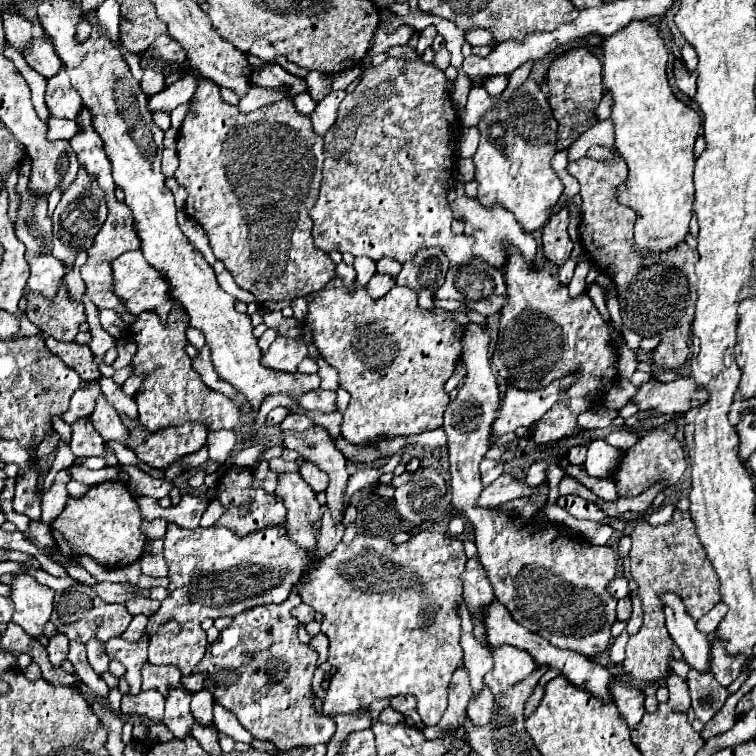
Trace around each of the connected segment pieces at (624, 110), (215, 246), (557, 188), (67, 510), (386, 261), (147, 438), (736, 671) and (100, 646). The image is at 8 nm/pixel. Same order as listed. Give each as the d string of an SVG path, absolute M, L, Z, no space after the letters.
M636 20L624 30L604 40L602 74L604 74L604 90L610 90L614 96L614 110L612 110L614 132L616 132L614 146L628 164L628 182L620 190L620 202L628 204L638 216L634 226L636 248L650 252L668 252L678 248L686 240L688 224L693 215L693 172L696 162L694 142L702 126L698 112L674 96L666 76L666 62L668 62L668 48L658 28L652 26L648 20Z
M198 78L198 88L196 88L192 100L190 100L190 110L188 110L186 122L182 122L182 126L178 130L178 158L180 158L180 166L174 172L174 178L188 192L186 206L184 206L186 214L192 216L192 218L196 218L200 222L200 226L204 228L204 232L206 232L206 236L210 240L210 248L212 248L214 256L224 262L226 270L234 276L236 284L240 288L252 292L260 304L264 304L264 302L280 302L280 300L294 300L294 298L304 296L304 294L320 292L334 278L336 264L330 260L330 256L326 252L316 250L316 246L312 242L312 236L310 236L312 220L308 216L310 208L314 206L314 202L318 198L318 188L320 188L320 182L322 182L322 162L324 162L322 136L318 136L312 130L310 118L308 116L302 116L296 110L294 102L290 98L284 98L284 100L278 100L274 104L262 106L262 108L258 108L258 110L254 110L250 114L240 114L236 106L230 106L230 104L226 104L220 98L220 90L218 90L218 86L212 80Z
M526 80L510 98L508 108L502 106L488 112L480 124L480 146L472 156L478 178L478 202L484 208L500 204L512 212L524 232L542 228L562 196L562 182L550 166L556 154L556 132L558 124L552 116L552 108L532 80Z
M104 482L90 486L80 498L68 498L50 530L62 556L90 556L104 568L118 570L138 562L144 554L146 536L140 532L140 522L140 508L128 486L124 482Z
M382 258L382 260L376 262L376 270L378 270L380 274L392 274L392 276L398 276L400 268L402 268L402 264L398 264L398 262L392 260L392 258Z
M122 416L124 424L130 428L130 438L126 446L136 452L136 456L154 468L168 468L176 458L196 452L208 436L208 430L200 426L200 422L186 422L184 426L176 426L172 430L162 430L152 434L144 430L138 422Z
M714 640L714 650L712 650L712 674L714 678L722 684L722 686L730 686L730 682L734 682L734 678L740 676L740 658L732 658L726 652L724 646L720 646L720 642Z
M92 640L92 642L86 644L86 648L88 648L88 662L90 662L92 670L94 670L96 674L106 672L110 660L108 660L108 656L106 656L106 652L104 652L104 642Z

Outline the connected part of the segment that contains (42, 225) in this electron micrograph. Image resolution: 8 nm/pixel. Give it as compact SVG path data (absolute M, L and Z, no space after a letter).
M22 194L18 222L14 226L16 226L16 236L26 246L26 262L30 264L28 290L40 292L44 298L52 300L52 298L56 298L56 294L60 290L60 282L62 282L66 270L64 270L64 266L60 266L60 262L56 262L56 258L52 258L52 222L46 216L46 206L48 206L46 198L40 198L40 202L32 202L32 198L28 198L28 194Z

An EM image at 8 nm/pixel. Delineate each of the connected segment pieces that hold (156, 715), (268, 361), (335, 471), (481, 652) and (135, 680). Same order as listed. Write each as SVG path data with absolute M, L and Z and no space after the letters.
M146 690L138 696L126 694L122 698L122 714L136 714L152 722L160 722L164 718L164 696L156 690Z
M278 336L270 350L264 354L264 366L274 370L296 372L298 364L308 356L306 344L300 338Z
M312 426L304 432L284 432L284 446L296 450L302 458L314 462L320 470L324 470L330 476L330 484L326 490L328 502L326 506L332 512L332 518L336 524L340 524L346 504L344 504L344 494L346 494L346 482L348 482L348 472L346 472L346 458L344 454L334 446L334 440L330 438L328 430L322 426Z
M462 634L460 644L464 648L464 668L468 670L468 678L470 678L470 686L474 696L480 694L484 682L484 674L488 674L492 670L492 654L488 646L480 646L480 642L476 642L474 634Z
M140 666L126 668L124 678L126 678L128 686L130 686L130 694L138 694L140 692Z

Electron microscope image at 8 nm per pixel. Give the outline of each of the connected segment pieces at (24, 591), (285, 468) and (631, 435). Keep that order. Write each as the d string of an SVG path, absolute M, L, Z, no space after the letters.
M16 576L10 598L16 606L12 622L22 626L32 638L42 636L44 626L50 620L54 590L38 584L32 576Z
M280 458L269 460L270 469L274 472L299 472L299 466L296 462L289 462Z
M614 430L606 436L606 442L614 448L620 448L620 450L628 450L632 448L636 442L638 442L638 434L636 432L628 432L628 430Z

